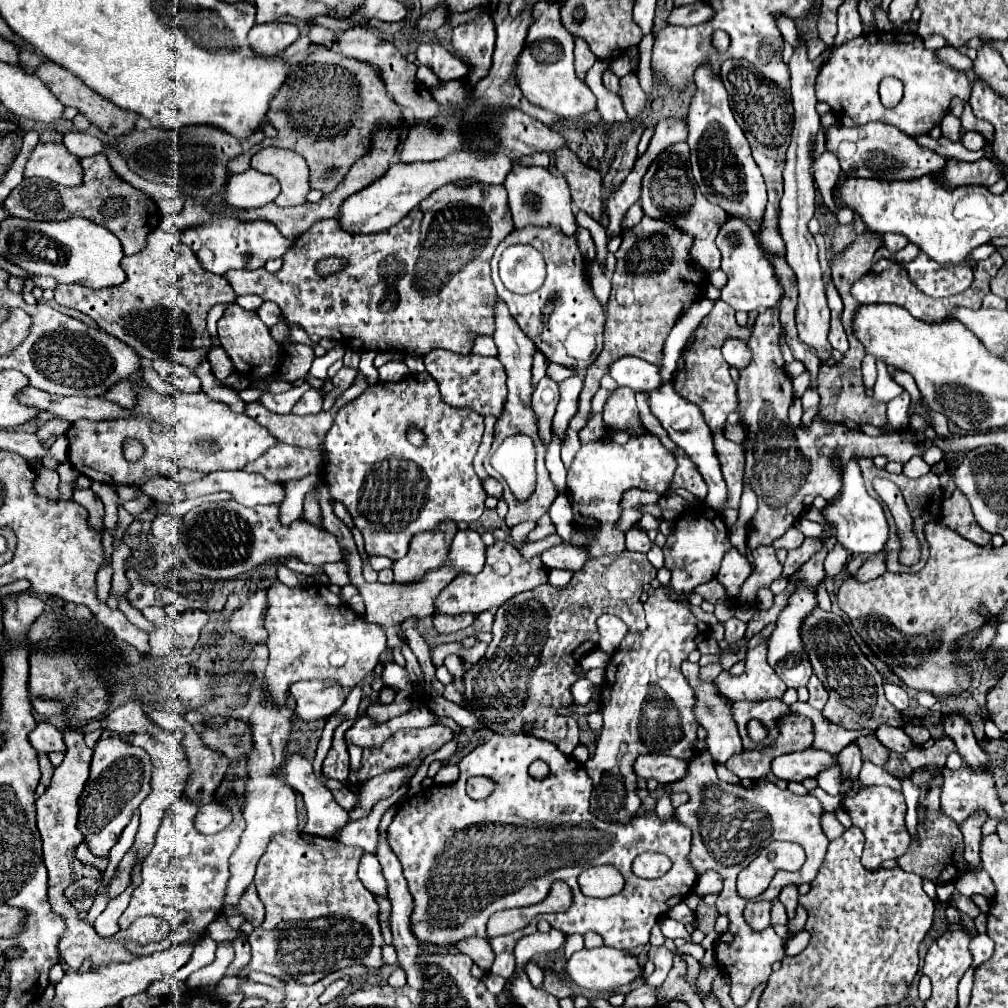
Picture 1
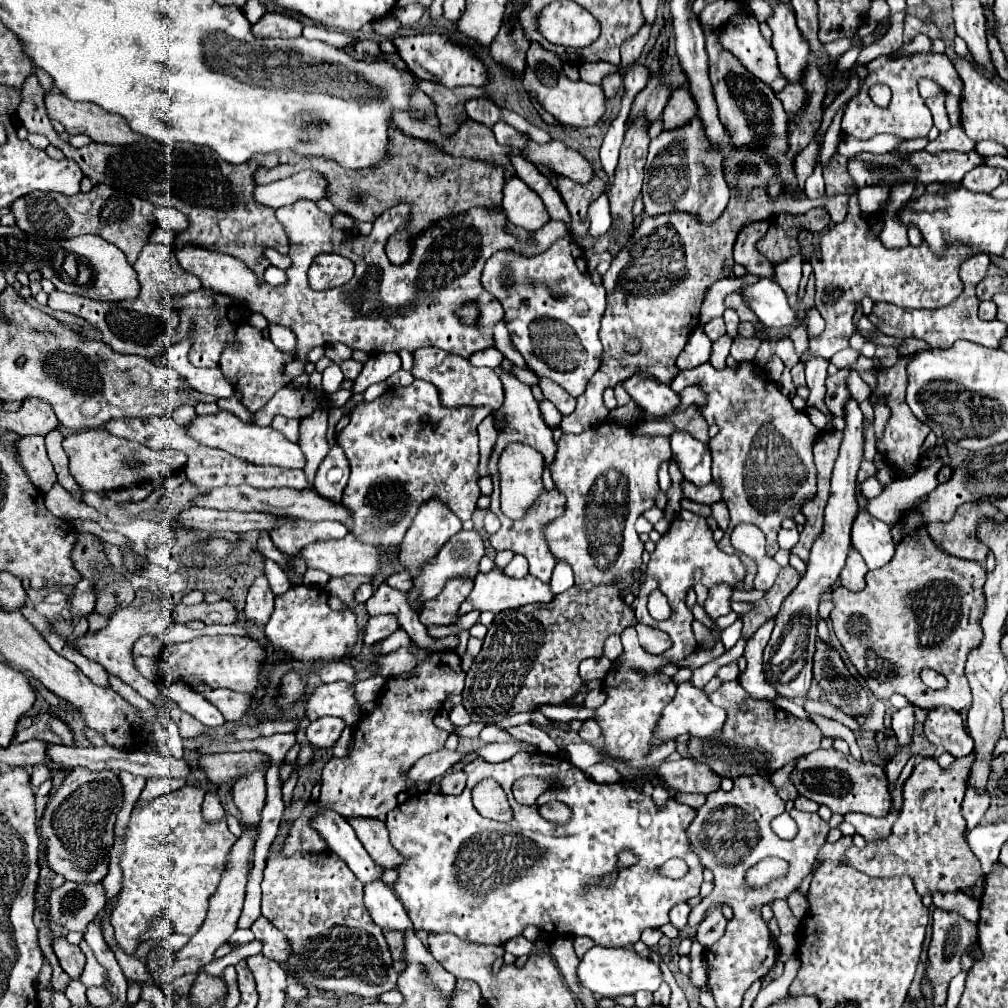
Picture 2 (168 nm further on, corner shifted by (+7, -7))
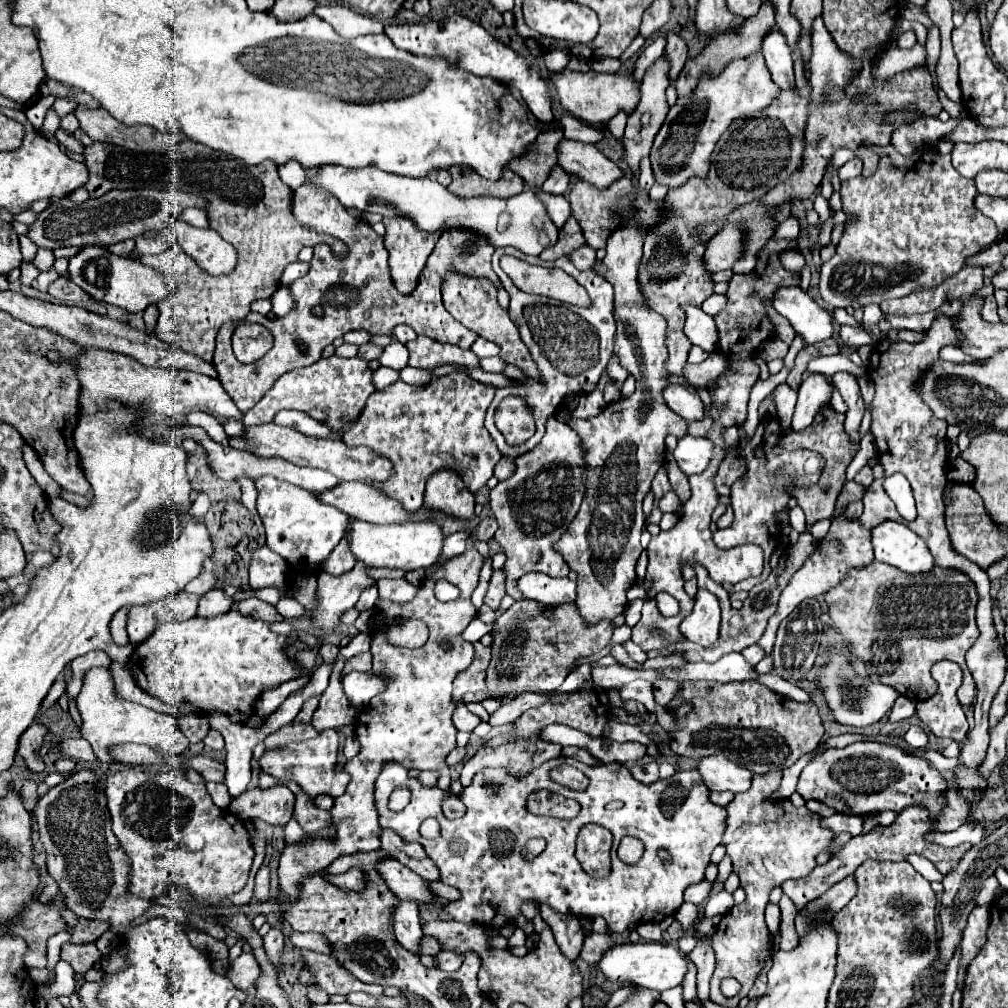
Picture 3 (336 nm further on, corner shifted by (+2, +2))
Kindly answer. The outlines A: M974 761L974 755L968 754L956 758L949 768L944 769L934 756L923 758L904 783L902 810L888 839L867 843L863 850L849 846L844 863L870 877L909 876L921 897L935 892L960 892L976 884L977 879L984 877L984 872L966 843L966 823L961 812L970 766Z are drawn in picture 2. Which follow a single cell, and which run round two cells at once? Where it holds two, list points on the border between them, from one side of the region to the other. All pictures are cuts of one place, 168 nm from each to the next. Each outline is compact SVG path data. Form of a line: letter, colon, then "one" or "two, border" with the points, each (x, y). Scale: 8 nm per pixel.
A: one

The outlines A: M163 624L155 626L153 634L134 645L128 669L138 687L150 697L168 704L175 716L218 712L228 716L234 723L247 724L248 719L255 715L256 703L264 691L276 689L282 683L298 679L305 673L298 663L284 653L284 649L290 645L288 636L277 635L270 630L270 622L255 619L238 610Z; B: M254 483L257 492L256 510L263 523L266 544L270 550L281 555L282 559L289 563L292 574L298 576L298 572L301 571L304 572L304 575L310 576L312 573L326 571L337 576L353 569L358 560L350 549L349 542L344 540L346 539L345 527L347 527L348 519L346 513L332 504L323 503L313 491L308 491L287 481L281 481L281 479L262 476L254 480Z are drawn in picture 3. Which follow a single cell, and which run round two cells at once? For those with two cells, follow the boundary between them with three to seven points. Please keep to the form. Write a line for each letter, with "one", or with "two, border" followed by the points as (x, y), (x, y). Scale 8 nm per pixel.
A: one
B: two, border (343, 540), (341, 539), (333, 547), (320, 570)

